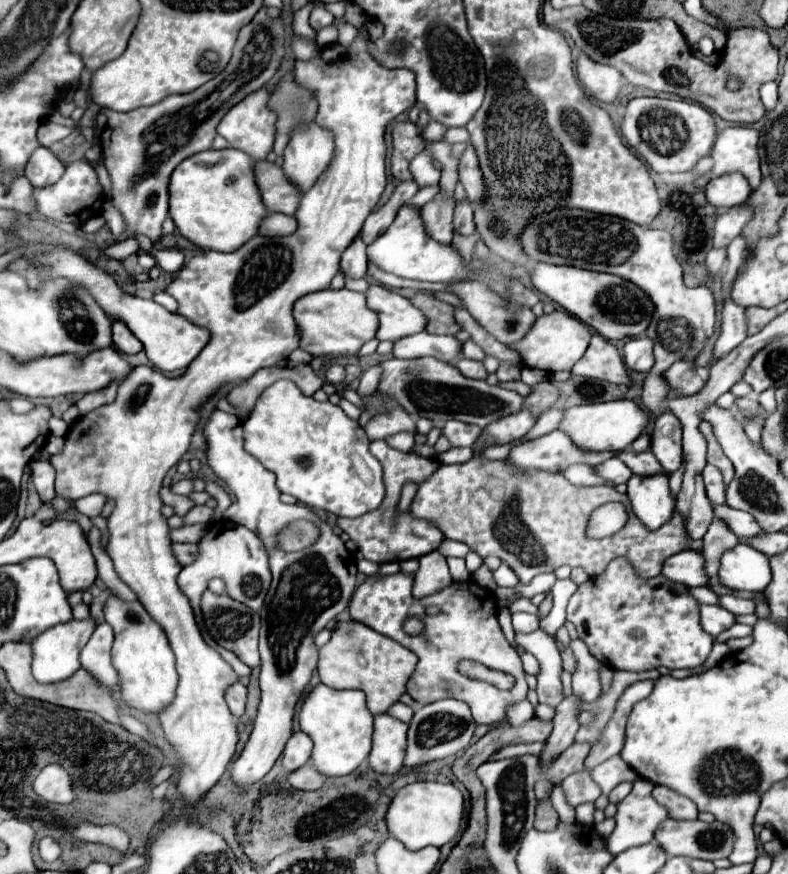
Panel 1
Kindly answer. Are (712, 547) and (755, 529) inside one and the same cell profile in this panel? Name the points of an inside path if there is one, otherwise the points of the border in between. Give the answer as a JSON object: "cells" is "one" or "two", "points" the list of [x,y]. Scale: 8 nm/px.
{"cells":"two","points":[[714,518],[722,519],[723,522],[726,522],[727,526],[730,526],[731,530],[734,530],[734,533],[740,539],[743,540]]}

